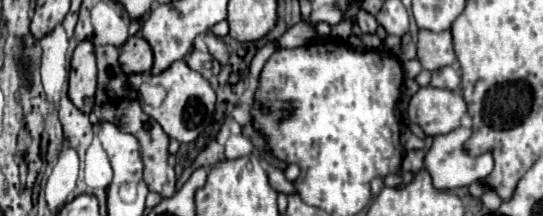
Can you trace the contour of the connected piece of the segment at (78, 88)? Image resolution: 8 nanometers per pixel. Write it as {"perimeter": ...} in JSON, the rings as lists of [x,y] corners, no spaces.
{"perimeter":[[[84,40],[76,46],[70,64],[70,100],[84,112],[90,114],[96,94],[96,54],[92,40]]]}

